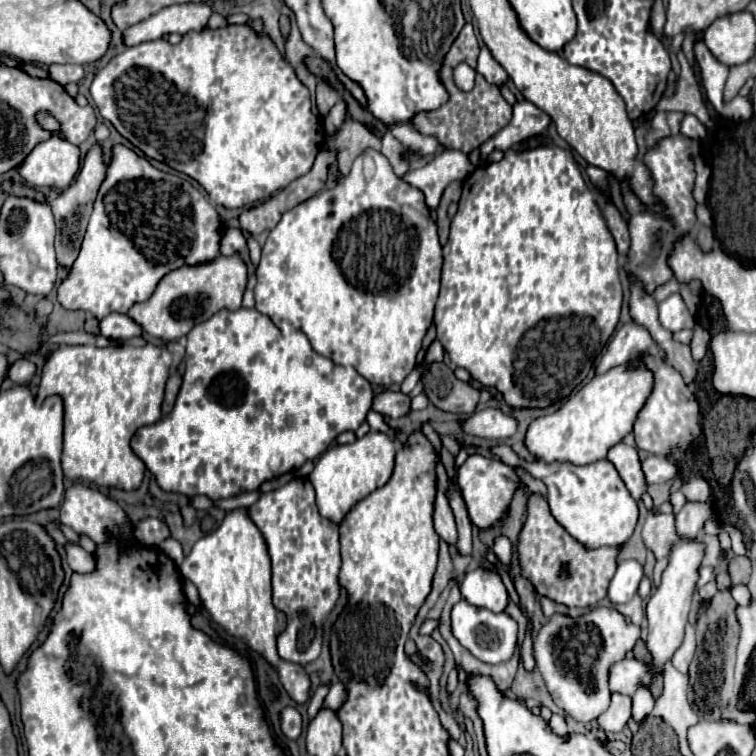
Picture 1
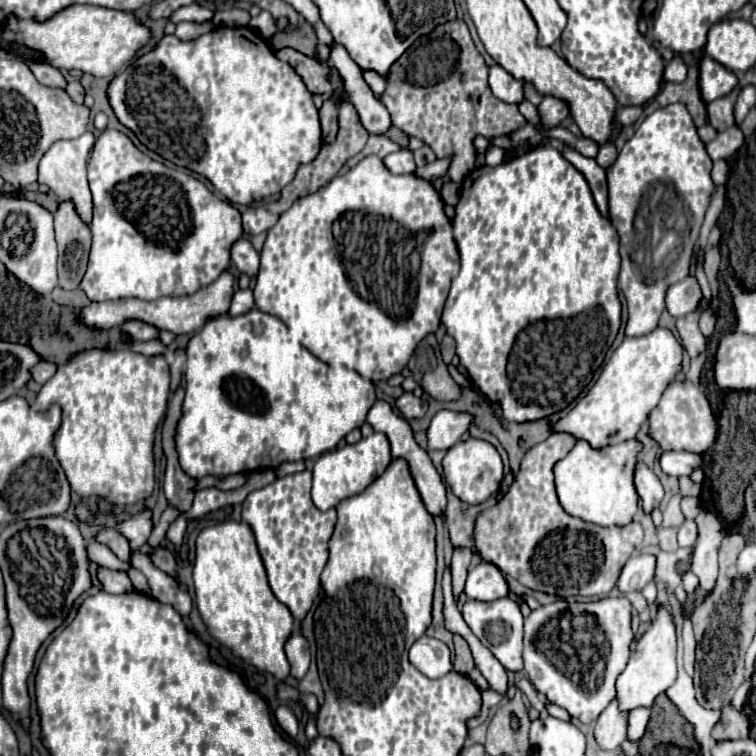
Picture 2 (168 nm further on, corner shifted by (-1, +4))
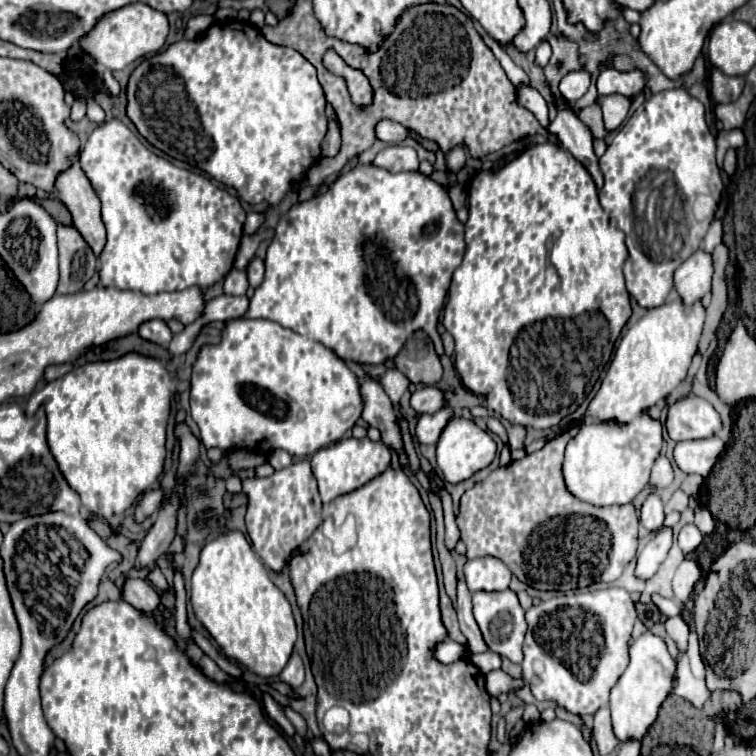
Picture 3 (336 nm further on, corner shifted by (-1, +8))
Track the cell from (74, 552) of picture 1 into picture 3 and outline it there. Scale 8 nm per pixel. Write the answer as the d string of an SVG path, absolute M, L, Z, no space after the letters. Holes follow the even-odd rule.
M134 577L124 579L122 599L128 601L132 607L144 611L144 613L154 613L154 609L160 603L160 597L154 591L154 587L150 587L144 579L134 579Z

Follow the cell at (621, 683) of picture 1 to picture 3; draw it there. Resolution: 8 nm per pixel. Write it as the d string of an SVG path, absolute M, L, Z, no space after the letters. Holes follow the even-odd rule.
M652 631L640 635L630 647L630 665L618 679L618 683L610 691L610 711L612 711L612 725L614 733L620 741L630 737L642 739L648 727L654 723L658 715L658 707L670 693L676 677L676 661L670 655L666 641Z

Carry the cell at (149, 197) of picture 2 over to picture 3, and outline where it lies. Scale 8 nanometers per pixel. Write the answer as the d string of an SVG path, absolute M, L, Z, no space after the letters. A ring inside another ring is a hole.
M118 119L104 121L94 129L80 153L80 165L102 201L102 221L106 225L106 245L100 253L98 271L102 287L130 289L144 295L184 291L192 285L206 289L232 269L246 213L236 197L218 189L208 177L180 169L154 155Z

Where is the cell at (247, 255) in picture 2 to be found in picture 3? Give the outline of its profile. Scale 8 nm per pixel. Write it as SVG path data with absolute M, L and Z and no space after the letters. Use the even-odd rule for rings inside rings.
M254 257L254 259L248 263L246 273L248 273L250 285L256 289L256 287L262 283L262 279L264 279L264 261L262 261L260 257Z

